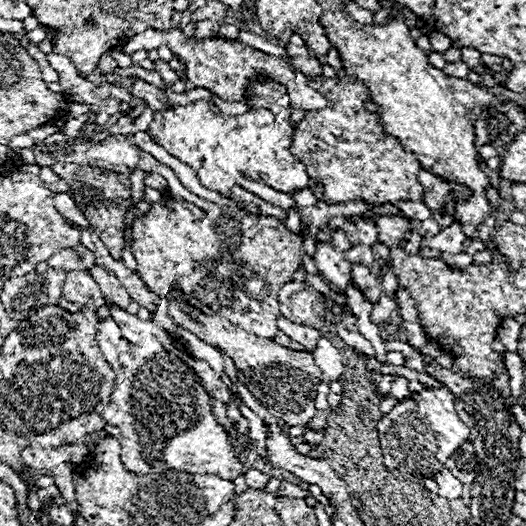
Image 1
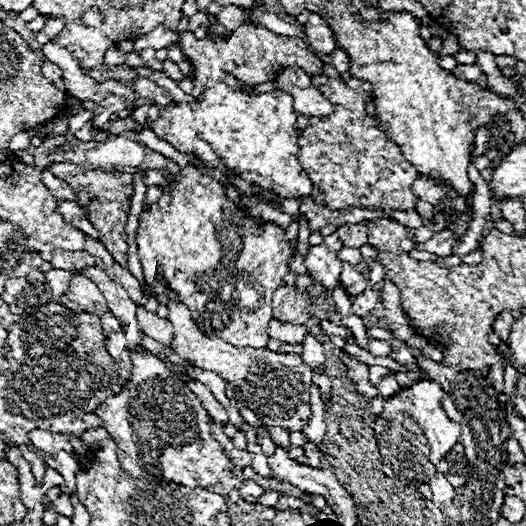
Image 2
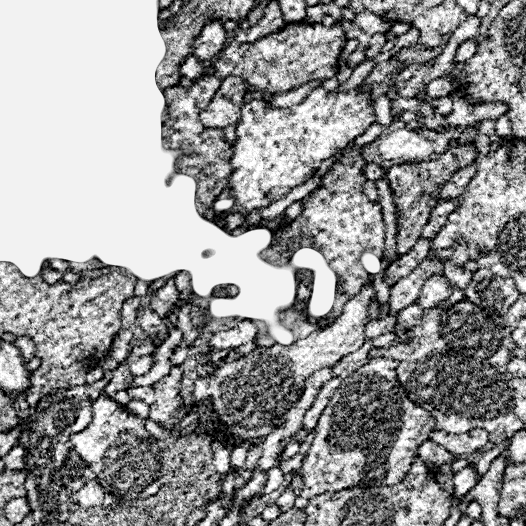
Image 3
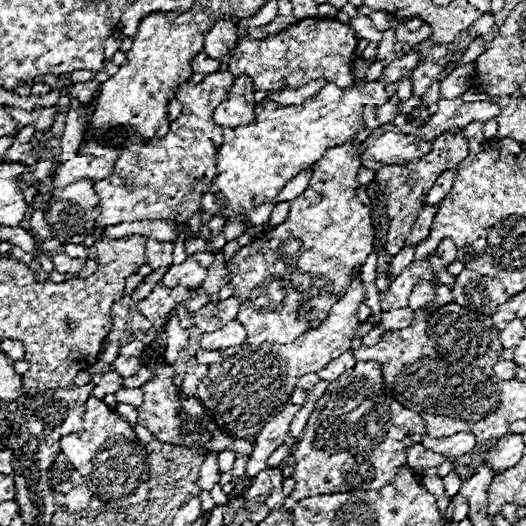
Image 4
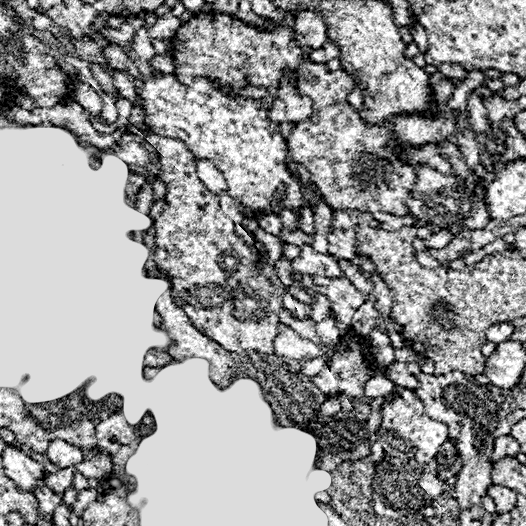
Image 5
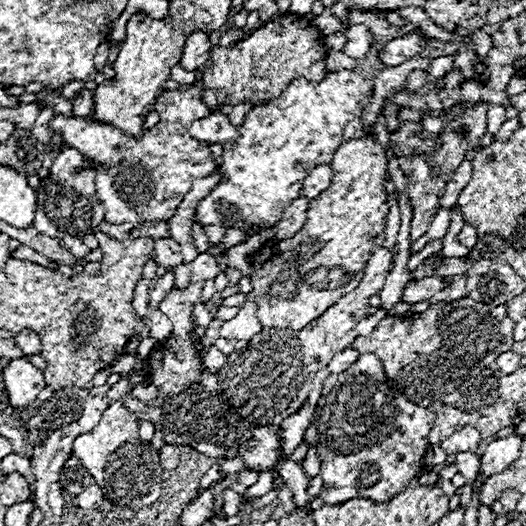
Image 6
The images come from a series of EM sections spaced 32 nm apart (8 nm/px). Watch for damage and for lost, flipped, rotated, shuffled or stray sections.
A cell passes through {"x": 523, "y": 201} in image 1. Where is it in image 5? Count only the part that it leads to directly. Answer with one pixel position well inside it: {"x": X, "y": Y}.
{"x": 525, "y": 237}

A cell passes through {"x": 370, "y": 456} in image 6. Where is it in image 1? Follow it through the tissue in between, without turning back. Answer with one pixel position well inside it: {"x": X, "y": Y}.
{"x": 162, "y": 414}

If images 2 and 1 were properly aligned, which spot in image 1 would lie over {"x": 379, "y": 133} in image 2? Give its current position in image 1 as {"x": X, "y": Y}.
{"x": 376, "y": 126}

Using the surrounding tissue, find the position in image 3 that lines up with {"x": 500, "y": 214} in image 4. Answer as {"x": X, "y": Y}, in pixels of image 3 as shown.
{"x": 512, "y": 212}

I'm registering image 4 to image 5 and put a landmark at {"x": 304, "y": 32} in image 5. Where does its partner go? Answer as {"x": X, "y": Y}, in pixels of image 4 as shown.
{"x": 226, "y": 41}

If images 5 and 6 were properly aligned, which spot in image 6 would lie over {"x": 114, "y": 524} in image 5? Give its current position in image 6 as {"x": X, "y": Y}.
{"x": 418, "y": 515}

